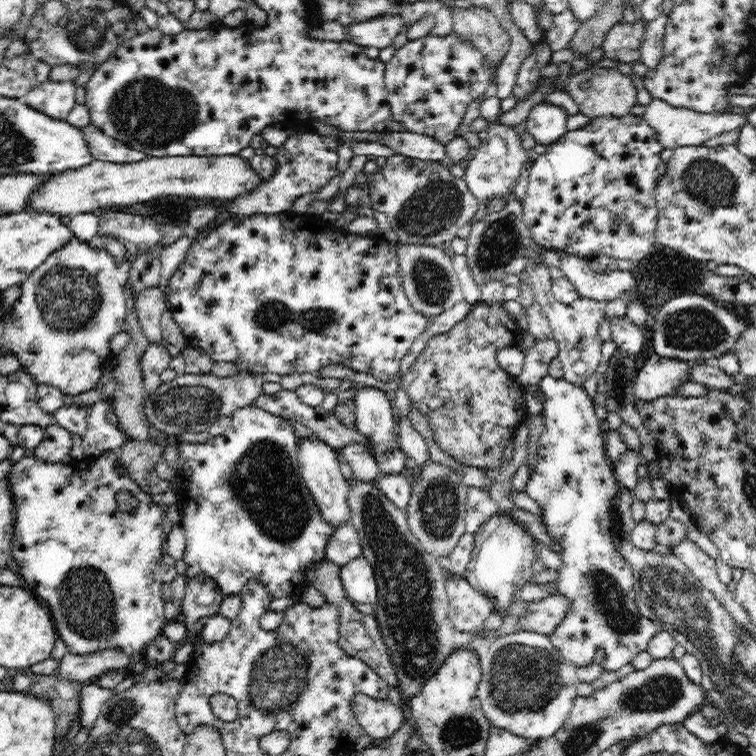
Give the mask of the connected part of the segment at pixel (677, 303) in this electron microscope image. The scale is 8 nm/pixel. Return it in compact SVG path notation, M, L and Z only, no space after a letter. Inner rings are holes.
M682 294L660 306L656 312L656 320L652 331L652 350L664 358L677 358L692 362L695 358L719 358L730 352L742 330L746 328L746 320L738 320L730 312L728 305L722 305L707 296Z

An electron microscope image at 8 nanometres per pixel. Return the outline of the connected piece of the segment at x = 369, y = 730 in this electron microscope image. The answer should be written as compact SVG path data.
M356 694L354 698L356 721L372 740L392 736L402 724L404 711L388 699L375 699L365 694Z

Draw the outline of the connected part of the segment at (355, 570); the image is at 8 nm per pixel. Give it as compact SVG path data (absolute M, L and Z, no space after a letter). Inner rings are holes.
M362 556L341 566L341 585L352 602L371 604L377 597L377 584L372 565Z

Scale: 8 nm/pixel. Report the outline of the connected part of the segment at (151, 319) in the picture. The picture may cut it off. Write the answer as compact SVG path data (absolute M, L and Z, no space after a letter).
M159 287L146 288L138 294L135 301L135 310L138 316L138 323L142 328L144 336L151 344L157 344L167 349L170 356L179 356L181 349L176 346L168 346L168 342L162 338L161 318L162 312L166 310L167 297Z

